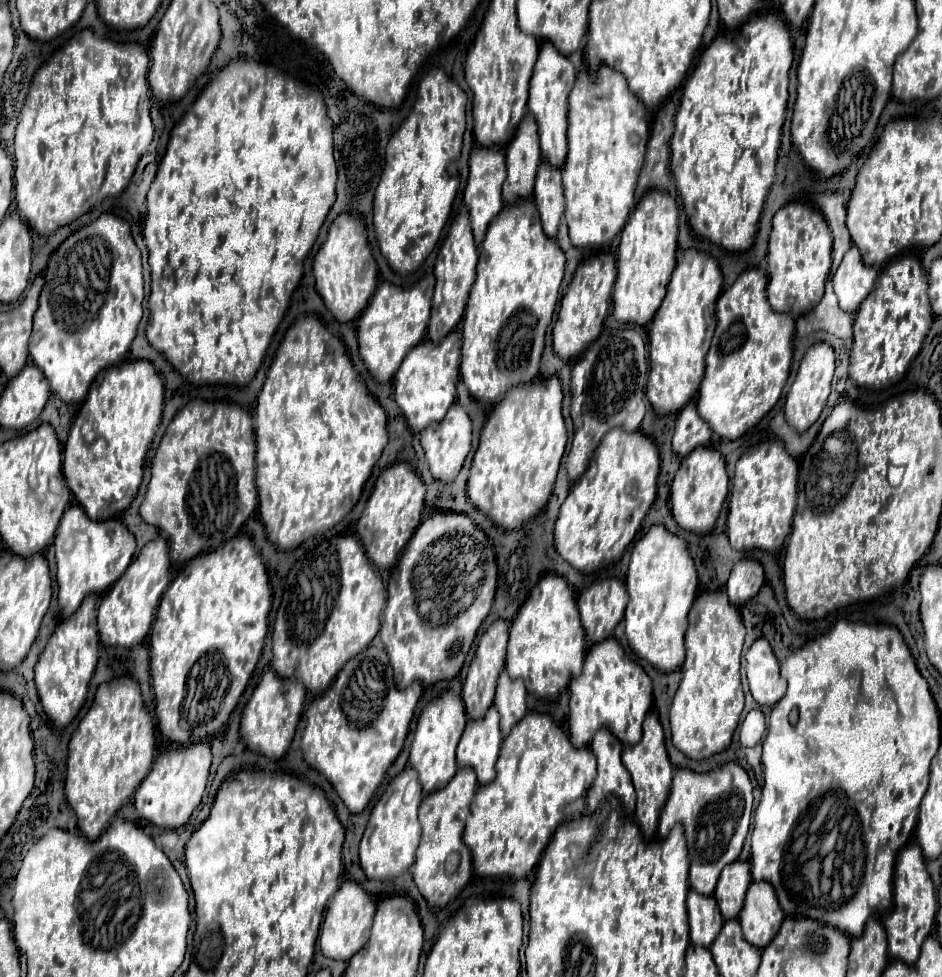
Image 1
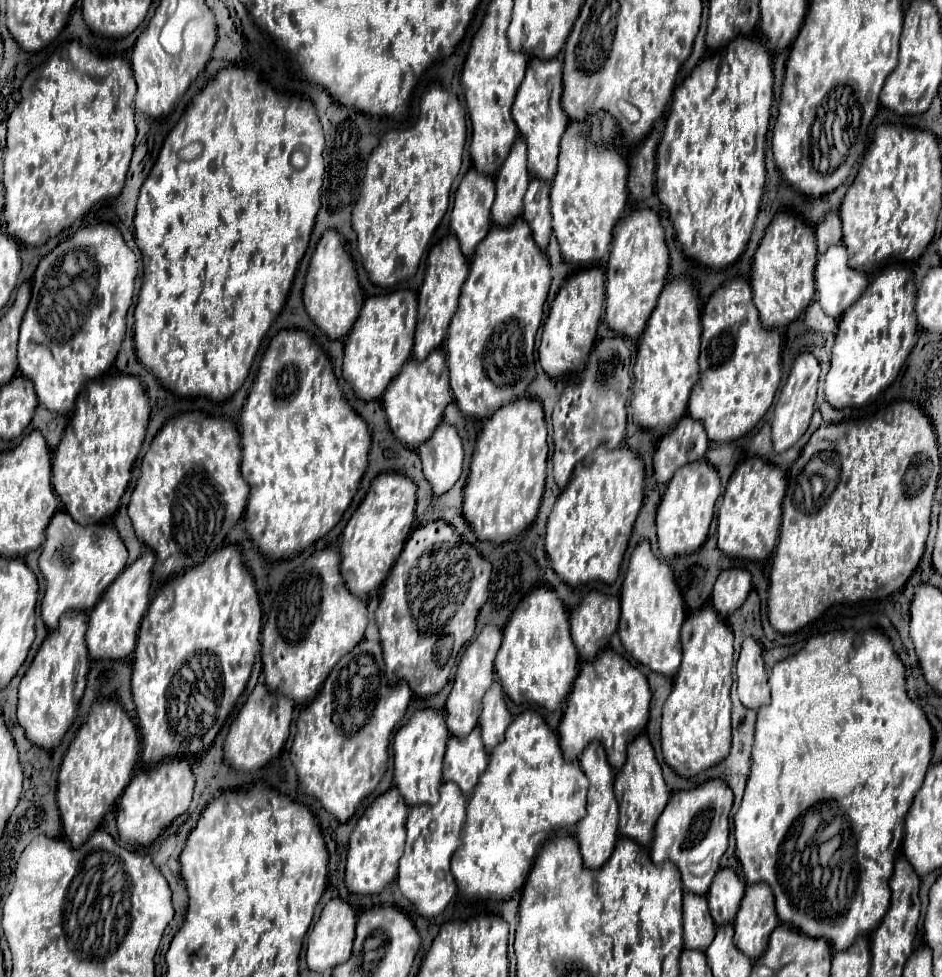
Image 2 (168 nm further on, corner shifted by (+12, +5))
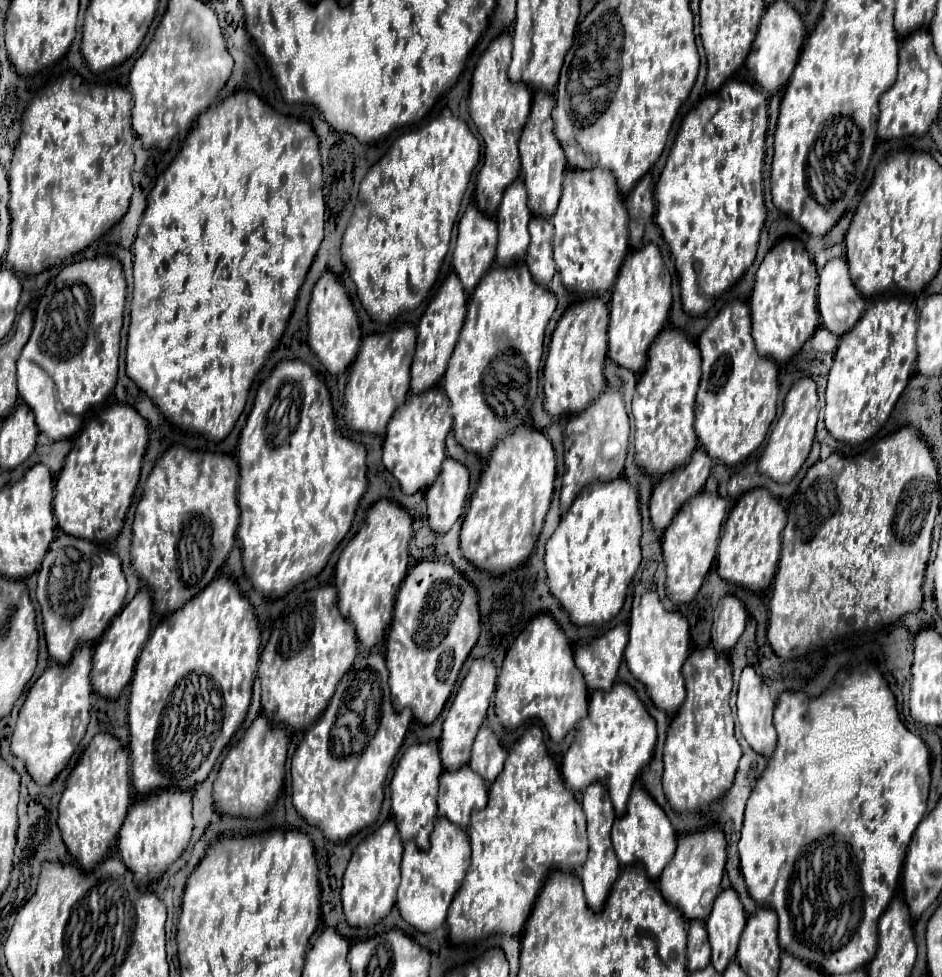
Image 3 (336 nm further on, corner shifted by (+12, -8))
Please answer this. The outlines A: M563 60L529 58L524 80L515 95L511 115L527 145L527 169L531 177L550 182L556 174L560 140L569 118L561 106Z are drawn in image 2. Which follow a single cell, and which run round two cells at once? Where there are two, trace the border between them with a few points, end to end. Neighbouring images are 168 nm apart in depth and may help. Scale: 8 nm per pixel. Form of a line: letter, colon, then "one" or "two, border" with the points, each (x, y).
A: one

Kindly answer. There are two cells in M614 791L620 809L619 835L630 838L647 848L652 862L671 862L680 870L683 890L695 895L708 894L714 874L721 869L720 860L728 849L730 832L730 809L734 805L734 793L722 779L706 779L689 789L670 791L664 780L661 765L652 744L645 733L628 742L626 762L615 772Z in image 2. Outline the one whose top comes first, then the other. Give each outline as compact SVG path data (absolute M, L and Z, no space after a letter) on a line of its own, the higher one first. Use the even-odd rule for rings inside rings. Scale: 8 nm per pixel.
M645 733L628 742L626 762L615 772L614 791L620 809L619 835L633 839L641 847L649 849L654 824L666 807L671 791L667 787L661 765Z
M706 779L689 789L671 791L666 807L654 824L649 847L652 862L671 862L680 870L683 890L695 895L708 894L714 874L721 869L720 860L728 849L730 809L734 793L722 779Z

